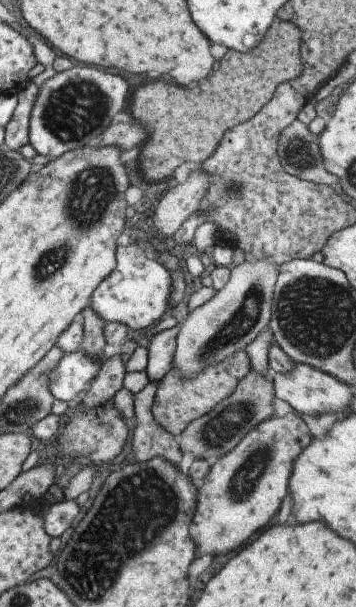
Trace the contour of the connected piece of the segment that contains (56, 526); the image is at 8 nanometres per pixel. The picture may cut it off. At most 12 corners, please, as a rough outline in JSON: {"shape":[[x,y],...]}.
{"shape":[[63,499],[37,507],[43,529],[61,537],[80,513],[76,500]]}

